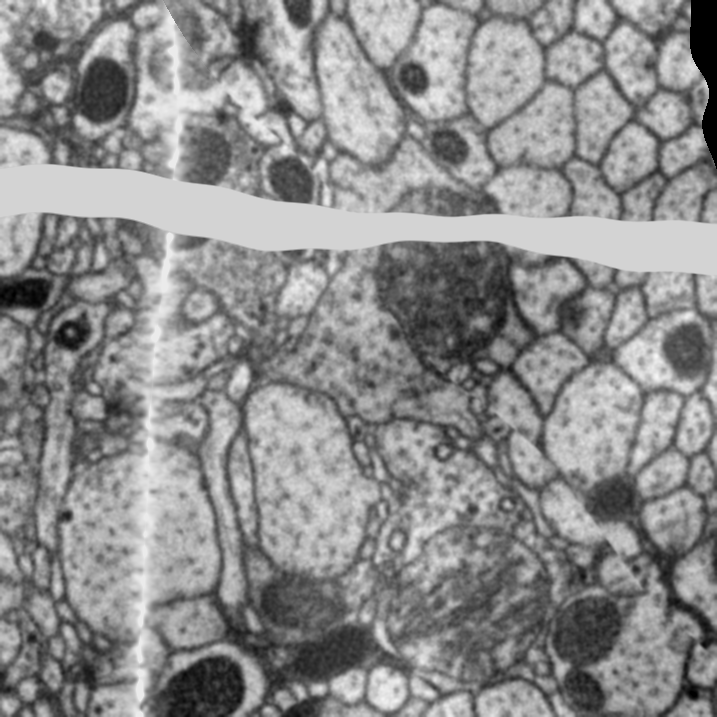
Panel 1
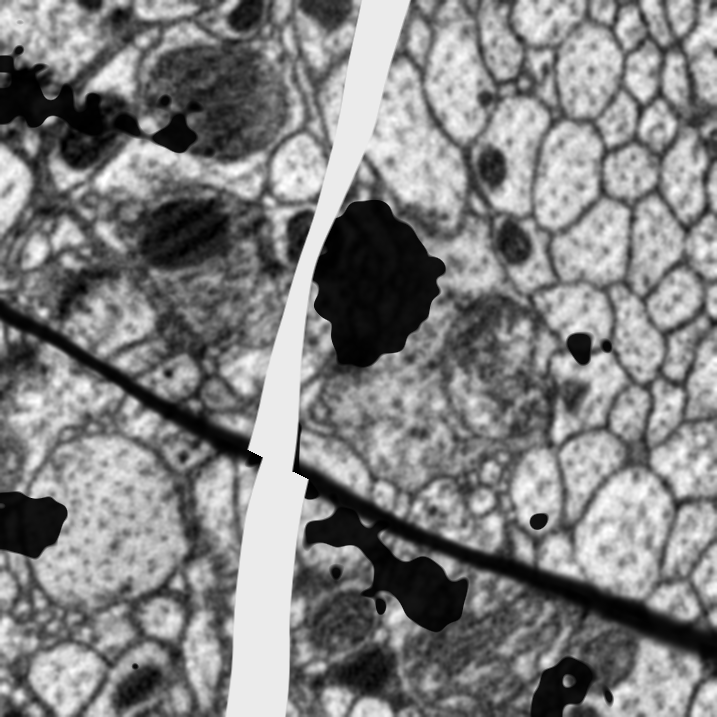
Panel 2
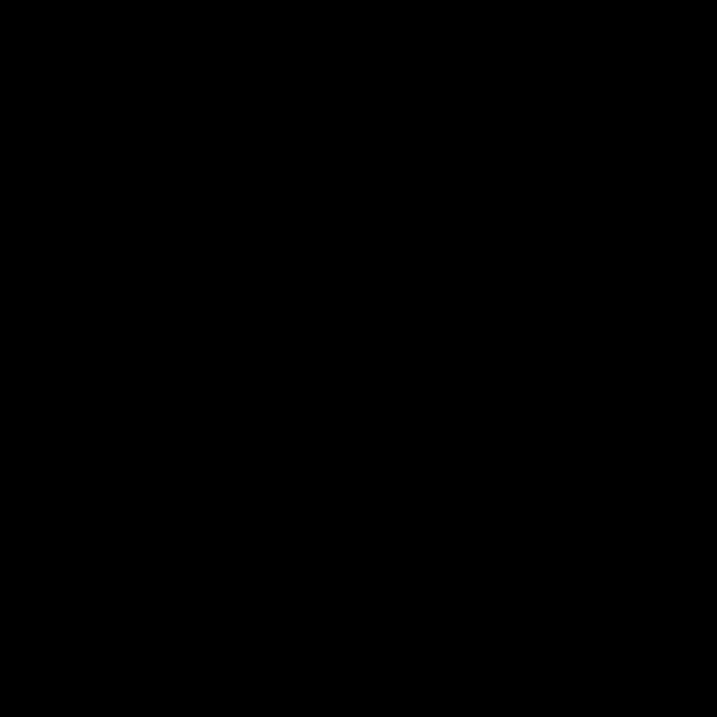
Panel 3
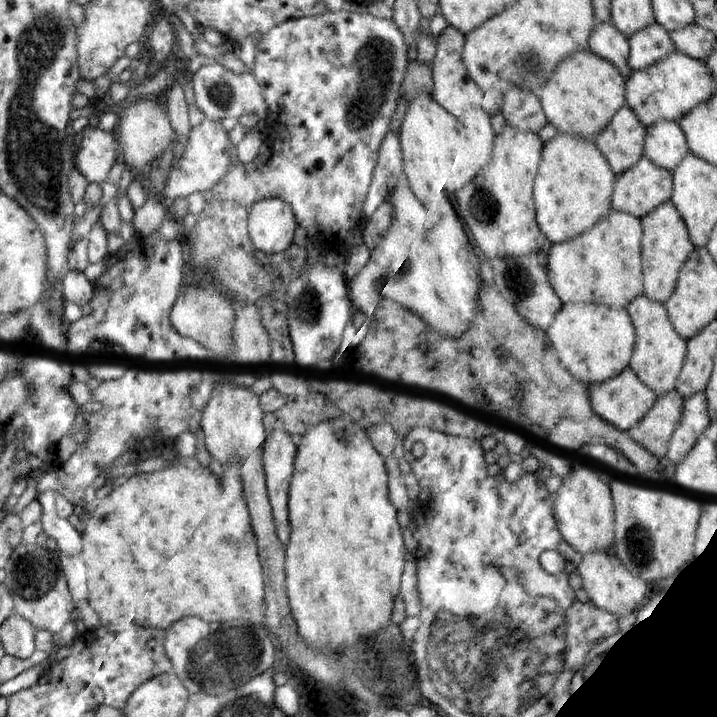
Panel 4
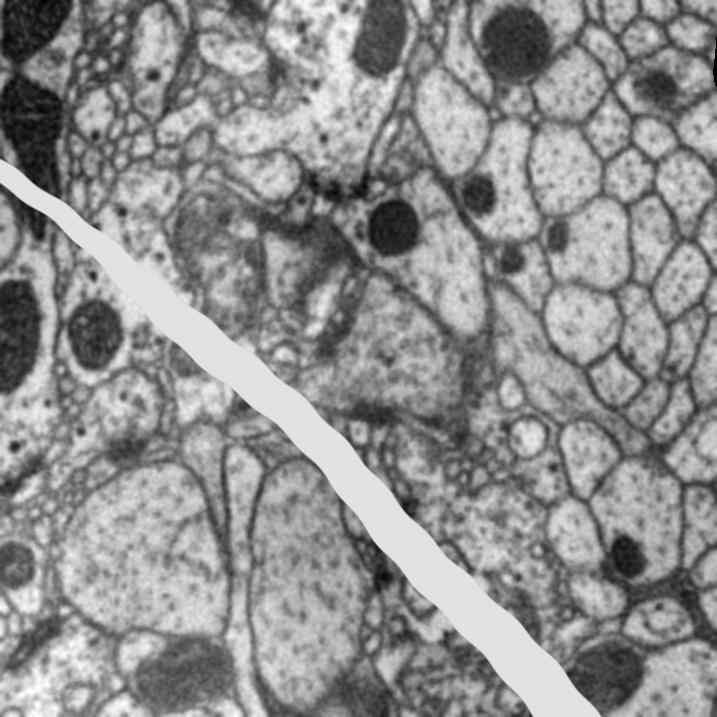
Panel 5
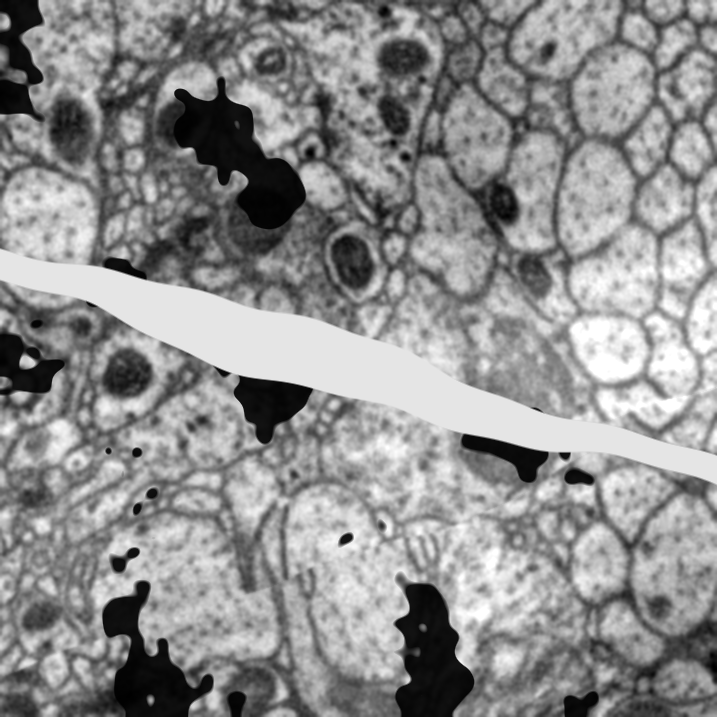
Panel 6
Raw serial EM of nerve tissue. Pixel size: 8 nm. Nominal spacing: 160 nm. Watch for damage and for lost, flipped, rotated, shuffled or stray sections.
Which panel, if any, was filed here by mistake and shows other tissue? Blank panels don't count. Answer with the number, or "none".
none

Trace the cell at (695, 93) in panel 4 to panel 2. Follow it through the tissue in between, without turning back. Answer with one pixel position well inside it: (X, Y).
(642, 70)

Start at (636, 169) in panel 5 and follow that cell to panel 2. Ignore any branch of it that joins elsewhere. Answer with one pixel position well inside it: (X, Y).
(626, 176)

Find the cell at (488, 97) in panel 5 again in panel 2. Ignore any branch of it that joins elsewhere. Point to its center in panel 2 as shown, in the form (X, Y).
(503, 55)

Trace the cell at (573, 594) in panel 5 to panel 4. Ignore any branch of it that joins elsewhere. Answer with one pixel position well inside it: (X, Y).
(609, 585)

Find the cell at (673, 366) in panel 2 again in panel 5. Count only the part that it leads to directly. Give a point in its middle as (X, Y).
(686, 335)

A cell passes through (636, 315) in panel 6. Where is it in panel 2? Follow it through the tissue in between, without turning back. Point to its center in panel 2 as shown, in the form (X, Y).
(599, 249)

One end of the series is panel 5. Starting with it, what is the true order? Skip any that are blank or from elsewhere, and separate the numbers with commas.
5, 4, 6, 1, 2

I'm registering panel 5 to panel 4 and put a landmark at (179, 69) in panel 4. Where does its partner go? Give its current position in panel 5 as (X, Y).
(183, 27)

